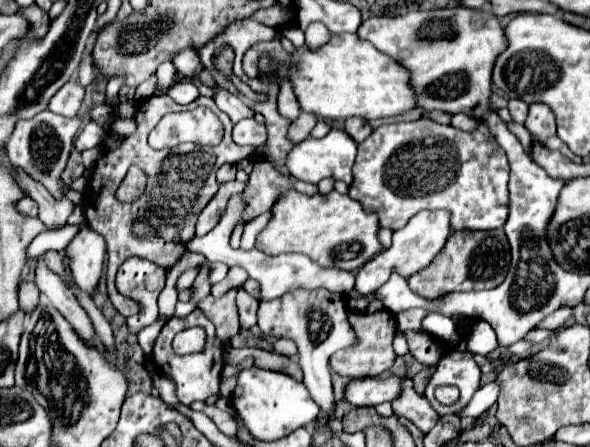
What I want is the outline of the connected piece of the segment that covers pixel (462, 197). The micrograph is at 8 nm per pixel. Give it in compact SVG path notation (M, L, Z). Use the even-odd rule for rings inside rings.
M419 119L413 123L391 123L373 129L373 133L359 145L357 161L353 165L353 183L349 197L361 201L367 211L379 215L381 227L401 229L421 209L449 209L453 213L451 229L497 229L507 221L507 183L509 163L503 149L495 143L485 125L477 131L465 133L451 125L439 125L433 119Z

